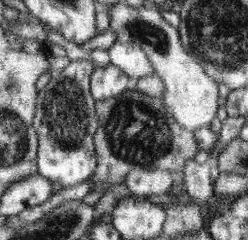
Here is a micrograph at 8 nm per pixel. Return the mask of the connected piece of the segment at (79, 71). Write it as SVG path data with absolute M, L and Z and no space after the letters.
M91 60L70 61L62 72L53 74L45 89L38 91L37 114L33 118L34 128L39 132L38 169L61 187L81 184L99 168L99 152L95 147L99 113L91 91L95 68Z

